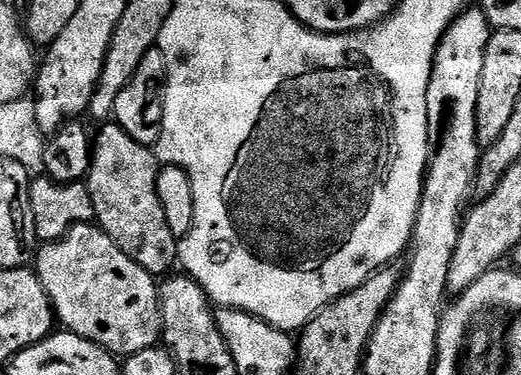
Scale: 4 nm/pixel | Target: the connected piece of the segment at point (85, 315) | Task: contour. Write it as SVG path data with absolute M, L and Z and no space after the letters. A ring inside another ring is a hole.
M97 223L78 224L61 240L46 242L37 249L36 271L54 307L57 323L67 332L75 332L100 347L125 358L140 350L155 347L162 339L162 311L158 301L158 284L148 270L144 270Z

